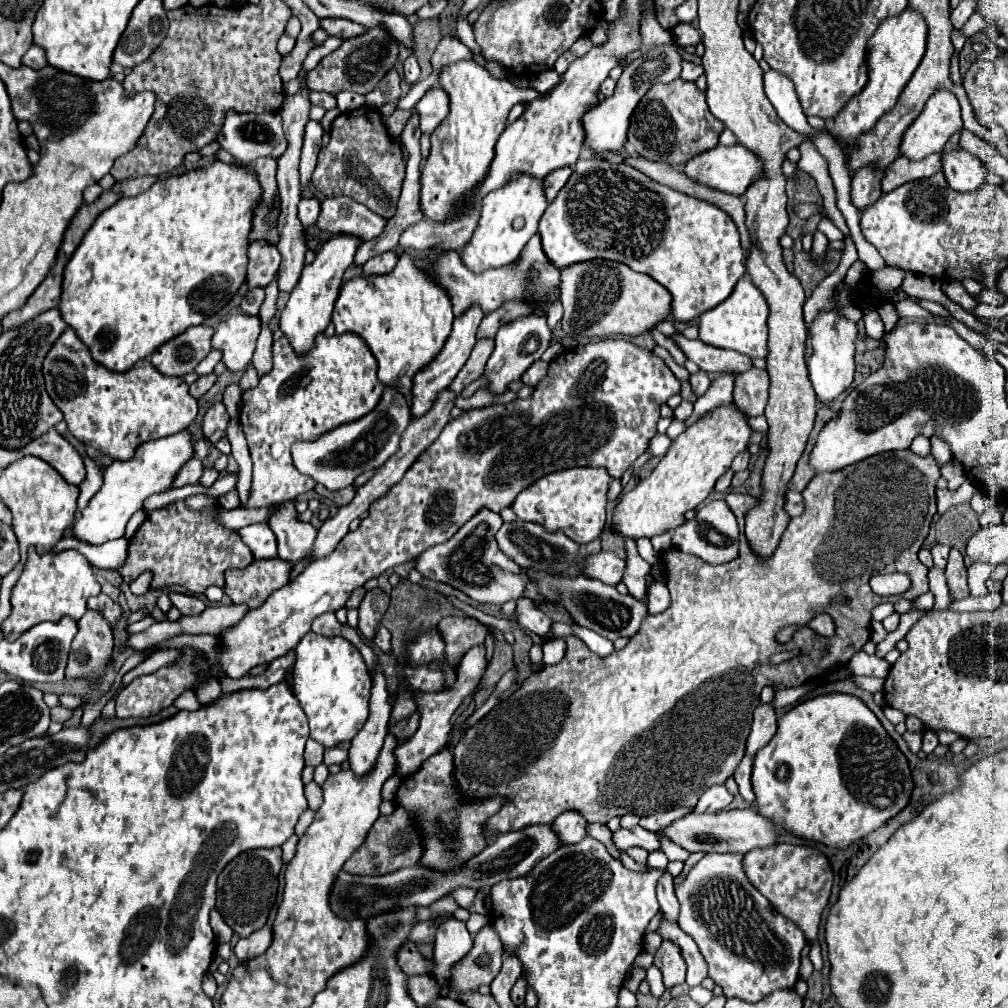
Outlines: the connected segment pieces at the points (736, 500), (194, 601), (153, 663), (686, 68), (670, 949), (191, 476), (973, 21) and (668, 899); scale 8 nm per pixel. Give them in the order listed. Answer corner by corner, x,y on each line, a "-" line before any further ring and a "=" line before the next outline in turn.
730,493
726,495
726,503
728,507
732,507
732,513
736,515
738,523
740,523
740,529
744,529
744,519
746,519
746,513
758,505
758,499
752,497
752,495
740,495
740,493
=
170,591
168,597
170,597
172,605
180,609
182,615
196,615
196,613
202,613
206,609
206,603
202,599
198,599
198,597
190,597
190,595
174,593
174,591
=
167,649
155,652
123,676
121,687
127,686
133,679
141,675
151,674
163,666
172,664
180,656
181,649
=
683,60
680,77
686,81
696,81
704,73
702,67
692,67
692,62
=
664,939
658,953
654,955
654,965
664,975
666,989
672,989
678,983
684,983
686,979
686,961
682,957
682,949
672,943
670,939
=
190,459
188,465
182,467
180,471
180,477
176,477
176,485
174,487
182,487
182,485
194,485
200,481
204,473
204,465
200,459
=
974,12
962,27
961,33
965,37
970,37
971,35
978,33
979,31
984,30
987,25
988,24
984,20
984,18
979,13
=
666,873
664,879
660,879
660,887
658,887
658,903
662,907
664,919
668,923
676,923
678,921
678,899
674,893
674,883
672,883
672,875

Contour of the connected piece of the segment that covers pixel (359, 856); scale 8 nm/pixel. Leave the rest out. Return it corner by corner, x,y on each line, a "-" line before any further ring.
396,807
396,811
392,815
388,815
388,817
380,815
374,821
362,847
344,863
344,871
352,873
352,875
386,875
386,873
394,873
398,869
416,865
420,855
422,855
422,845
420,845
416,827
414,827
410,815
404,813
404,807

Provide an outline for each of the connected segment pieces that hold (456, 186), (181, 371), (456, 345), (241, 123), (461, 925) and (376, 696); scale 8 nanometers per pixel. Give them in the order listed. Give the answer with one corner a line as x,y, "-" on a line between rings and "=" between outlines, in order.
462,59
442,67
438,83
450,97
450,113
430,135
432,149
420,169
420,181
424,215
434,221
444,221
450,217
452,207
472,191
472,185
478,185
480,179
484,179
488,165
494,159
494,145
506,127
510,109
520,101
536,99
536,95
532,89
520,91
518,87
512,87
510,81
492,77
472,59
=
206,325
188,327
188,331
160,345
152,353
150,361
164,375
182,377
186,373
192,373
194,367
212,351
210,347
212,335
214,335
212,327
=
470,307
464,315
456,317
454,319
454,327
452,327
452,333
450,337
446,339
444,347
440,349
440,353
424,367
420,369
416,375
414,375
414,383
412,383
412,407
410,407
410,413
412,413
412,419
418,419
422,415
426,415
430,411
430,407
436,403
438,395
452,383
452,379
458,375
458,371
462,369
462,365
466,363
466,359
470,357
470,351
474,349
474,335
476,335
476,329
478,329
478,323
482,321
484,313
482,311
476,311
476,307
=
228,111
224,127
216,137
216,143
242,163
254,163
258,157
264,157
264,155
272,155
278,159
286,151
286,137
282,131
280,115
276,111
274,113
260,113
260,115
=
450,917
438,927
434,943
434,959
436,959
434,977
442,987
448,983
448,971
452,963
460,961
470,949
472,949
472,935
464,921
=
378,667
372,675
372,697
370,697
370,717
366,725
358,731
358,735
352,739
350,747
350,767
356,773
356,777
368,775
380,757
380,751
384,747
384,739
388,735
388,719
390,719
390,705
388,705
388,691
386,681
382,675
382,669

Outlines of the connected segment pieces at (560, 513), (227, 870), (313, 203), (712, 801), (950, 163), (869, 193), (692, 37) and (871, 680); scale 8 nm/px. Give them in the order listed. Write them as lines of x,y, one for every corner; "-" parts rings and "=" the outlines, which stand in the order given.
576,467
562,469
540,477
536,483
526,487
512,503
514,513
522,521
534,521
542,527
560,529
576,543
594,541
606,523
606,493
612,477
602,467
=
252,849
238,855
224,867
218,877
218,901
216,909
224,917
226,925
240,937
250,937
262,929
278,893
278,875
282,871
282,849
=
316,197
302,199
300,207
298,207
298,215
300,215
300,221
304,223
304,227
316,225
318,215
320,215
320,201
=
714,785
700,797
694,811
696,813
716,813
716,811
726,809
730,801
732,801
732,795
728,793
726,785
=
950,151
942,155
942,171
954,191
970,193
986,183
988,169
984,163
966,151
=
860,167
852,177
852,203
858,209
864,209
866,205
872,205
882,195
882,179
884,169
872,167
=
678,23
670,33
676,39
676,43
680,43
682,47
686,47
686,45
698,45
700,43
700,33
692,25
=
854,677
854,681
860,689
870,691
870,693
882,691
882,685
884,685
884,679
878,679
878,677

